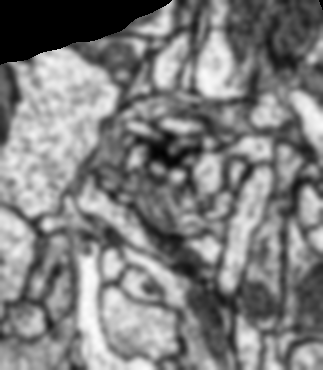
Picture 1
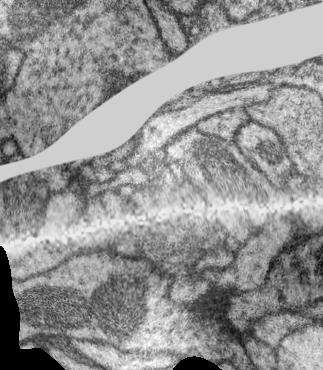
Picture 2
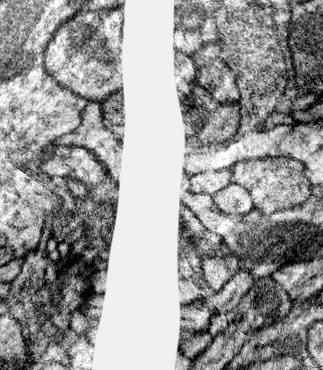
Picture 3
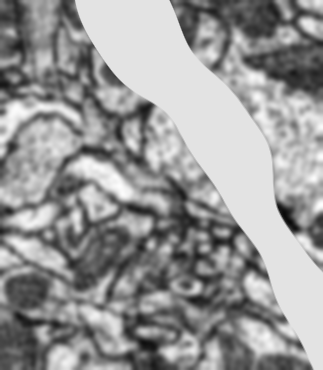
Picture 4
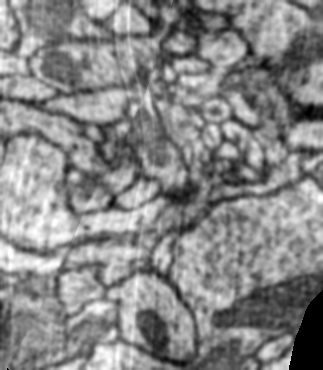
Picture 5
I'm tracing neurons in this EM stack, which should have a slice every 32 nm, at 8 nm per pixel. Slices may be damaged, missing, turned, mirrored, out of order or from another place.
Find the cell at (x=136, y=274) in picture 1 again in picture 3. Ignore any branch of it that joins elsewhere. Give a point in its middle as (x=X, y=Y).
(x=233, y=199)

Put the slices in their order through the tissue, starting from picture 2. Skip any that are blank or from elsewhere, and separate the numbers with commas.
2, 4, 5, 1, 3

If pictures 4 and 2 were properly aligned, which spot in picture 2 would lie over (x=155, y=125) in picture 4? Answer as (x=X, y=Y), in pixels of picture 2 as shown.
(x=143, y=18)

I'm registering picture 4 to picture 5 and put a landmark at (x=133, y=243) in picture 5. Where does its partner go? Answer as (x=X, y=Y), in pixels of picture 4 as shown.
(x=106, y=146)

